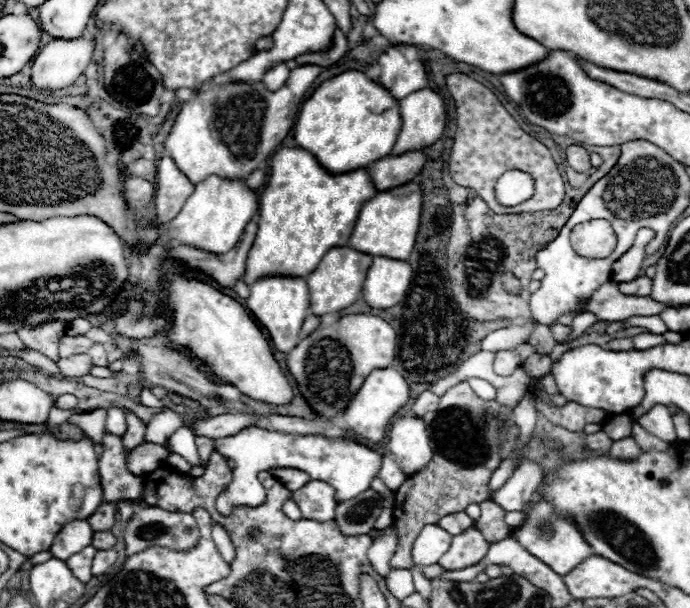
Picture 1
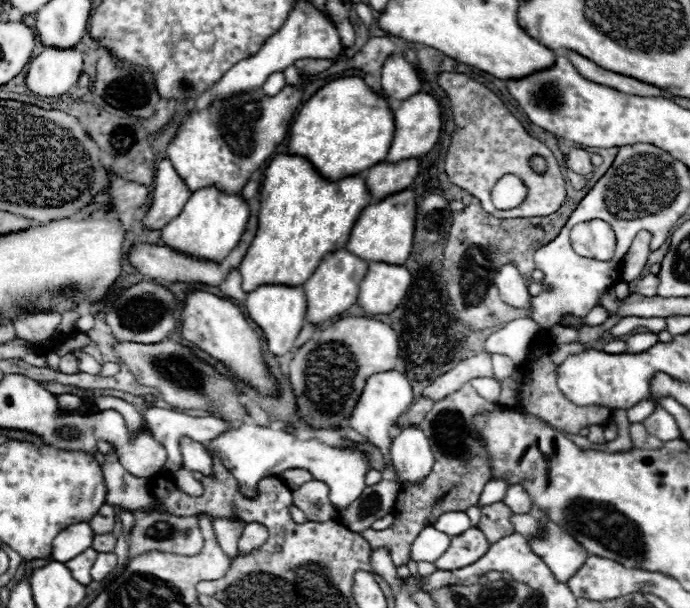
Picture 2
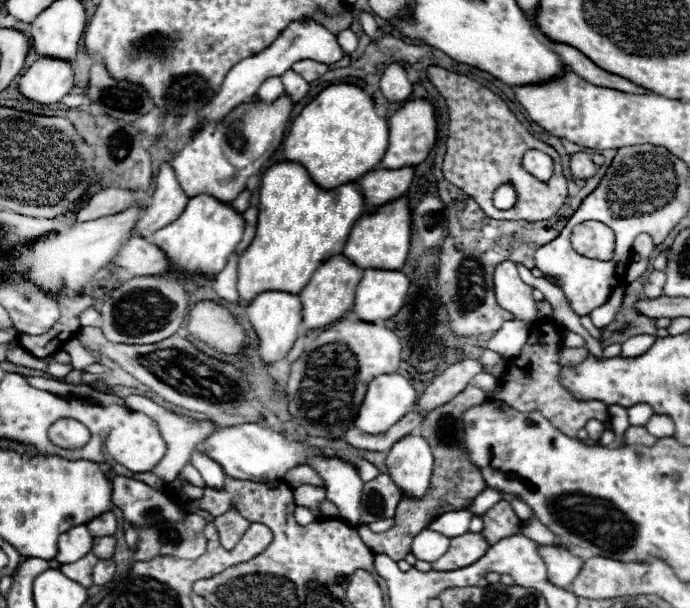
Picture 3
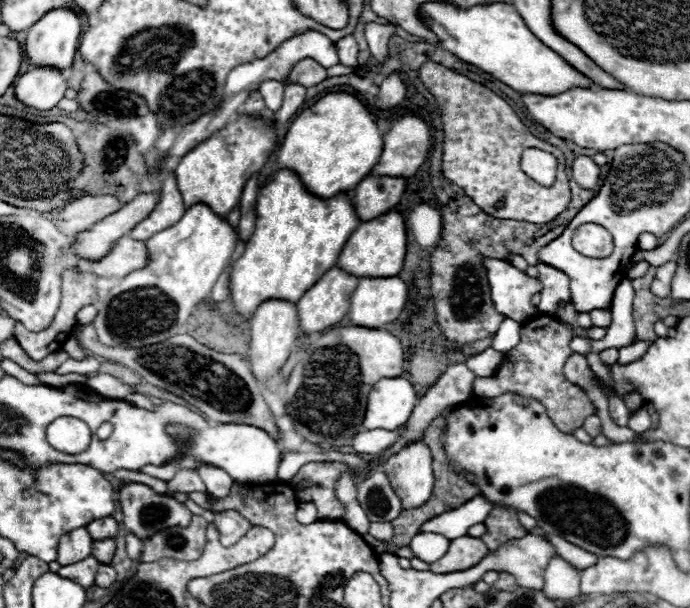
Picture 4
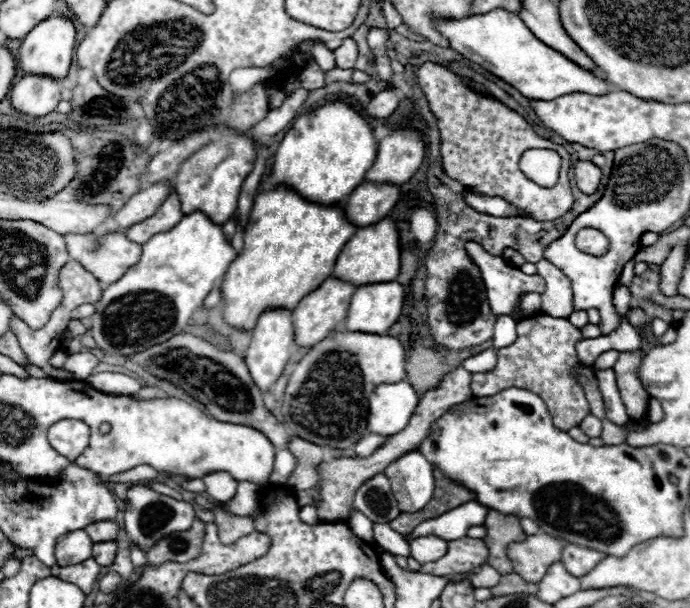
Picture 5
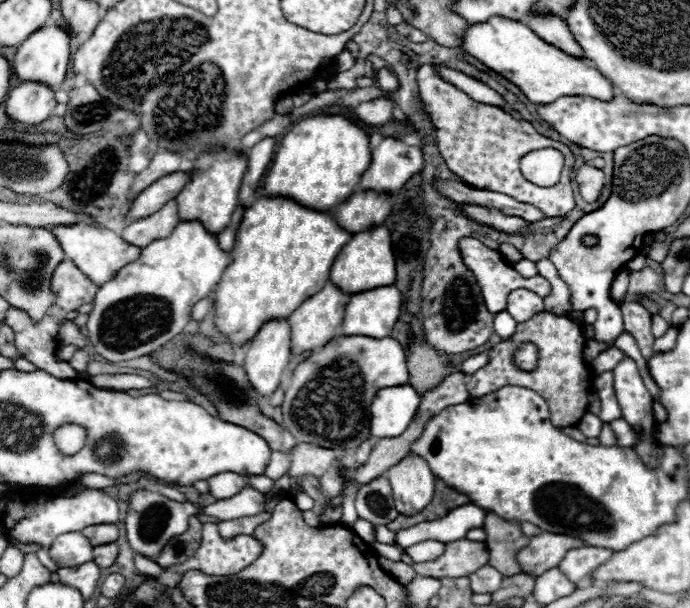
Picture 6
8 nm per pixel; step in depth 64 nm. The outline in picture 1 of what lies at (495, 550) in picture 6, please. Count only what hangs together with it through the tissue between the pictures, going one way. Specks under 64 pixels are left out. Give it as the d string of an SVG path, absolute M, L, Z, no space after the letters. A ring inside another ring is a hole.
M490 500L482 502L480 508L482 508L482 514L480 514L480 518L476 520L474 526L484 534L484 538L488 538L490 544L504 540L512 534L512 528L504 522L504 514L506 514L504 508L496 506Z

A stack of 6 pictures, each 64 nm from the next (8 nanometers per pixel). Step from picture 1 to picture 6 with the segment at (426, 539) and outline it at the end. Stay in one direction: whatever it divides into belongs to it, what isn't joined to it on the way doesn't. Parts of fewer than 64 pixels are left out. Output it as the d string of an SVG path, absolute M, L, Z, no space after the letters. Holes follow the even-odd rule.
M426 540L426 542L418 542L410 548L406 548L406 554L414 560L414 562L428 562L438 558L444 552L444 544L436 542L436 540Z

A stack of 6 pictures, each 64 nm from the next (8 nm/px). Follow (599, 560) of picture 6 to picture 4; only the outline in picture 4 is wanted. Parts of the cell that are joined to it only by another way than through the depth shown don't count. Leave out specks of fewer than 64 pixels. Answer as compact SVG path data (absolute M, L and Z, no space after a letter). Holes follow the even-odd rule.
M548 536L548 540L556 546L556 552L558 552L564 560L568 560L570 566L576 566L576 570L586 570L588 566L596 564L596 558L598 558L596 554L582 550L580 546L572 546L570 542L566 542L566 540L560 538L560 536Z

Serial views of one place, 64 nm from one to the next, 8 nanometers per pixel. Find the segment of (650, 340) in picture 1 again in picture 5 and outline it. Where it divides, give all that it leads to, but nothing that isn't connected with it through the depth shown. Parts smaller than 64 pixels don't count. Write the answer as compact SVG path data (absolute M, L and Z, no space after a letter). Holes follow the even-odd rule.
M620 352L618 362L614 364L614 372L616 372L616 384L618 384L618 392L622 398L622 404L626 408L626 414L630 420L642 420L646 418L648 412L648 392L644 390L636 368L642 362L644 354L642 352Z

